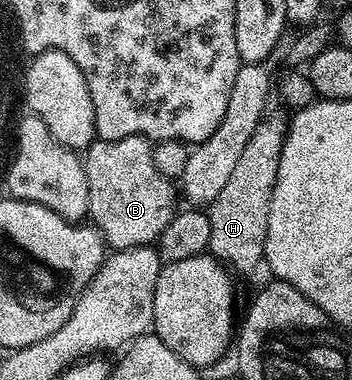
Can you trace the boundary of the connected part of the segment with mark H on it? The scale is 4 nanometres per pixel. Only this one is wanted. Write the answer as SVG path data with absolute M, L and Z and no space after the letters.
M266 113L251 134L246 148L240 153L227 184L219 196L207 206L211 220L211 240L208 253L230 271L249 274L253 266L261 266L265 256L265 241L269 227L269 209L275 180L279 172L279 160L283 152L285 134L289 122L281 114Z

